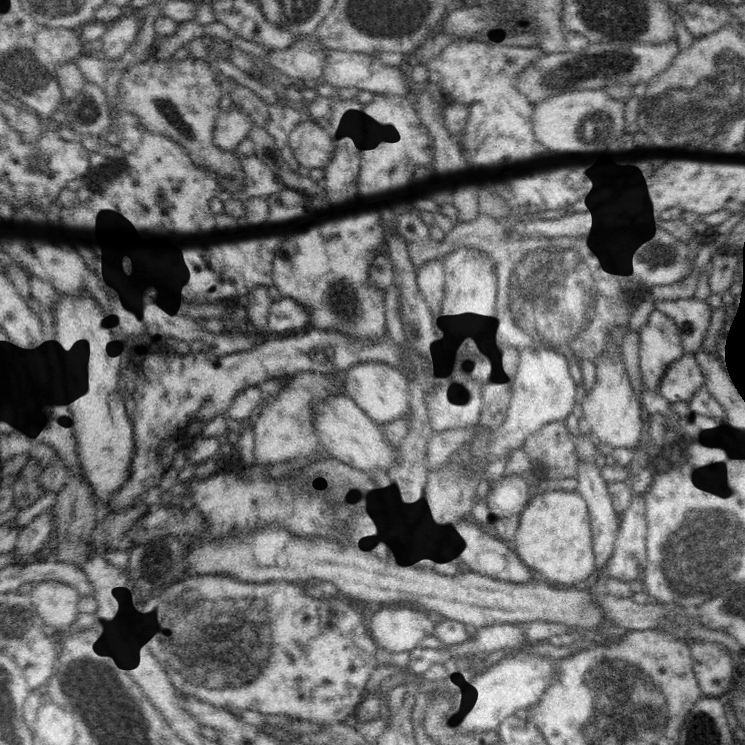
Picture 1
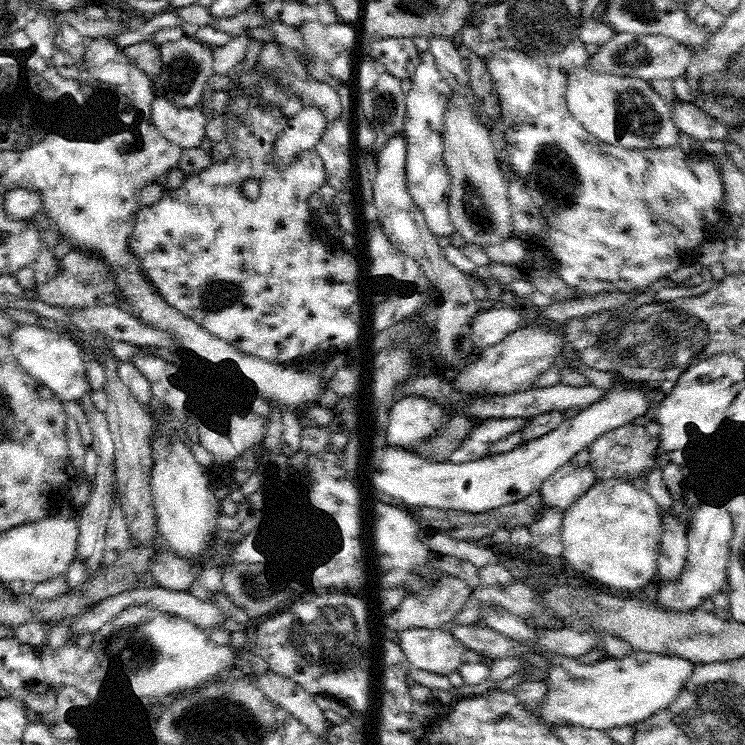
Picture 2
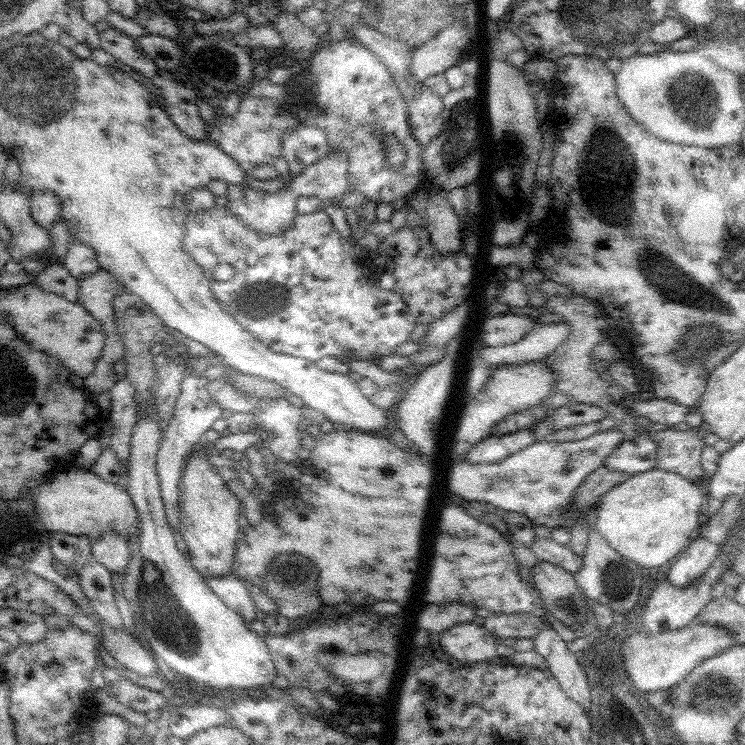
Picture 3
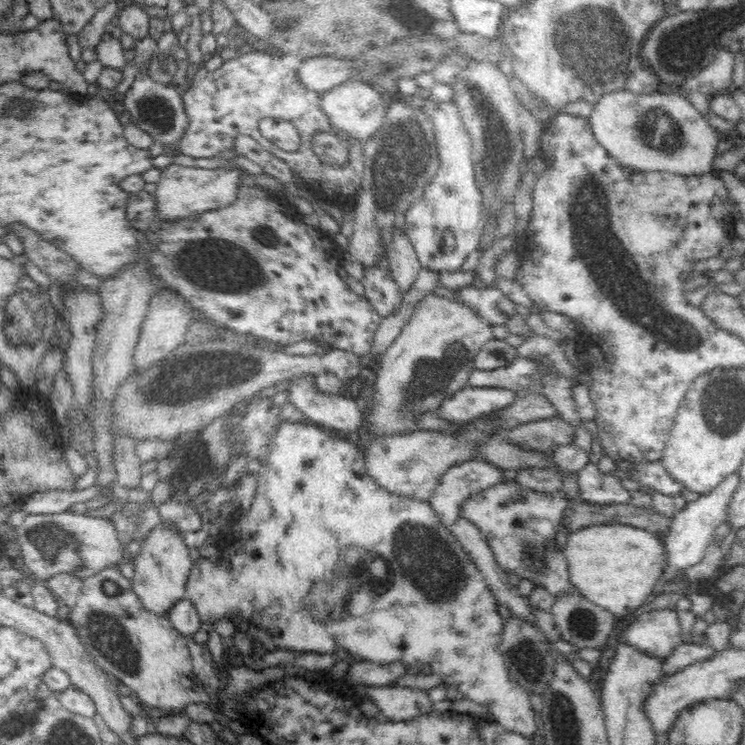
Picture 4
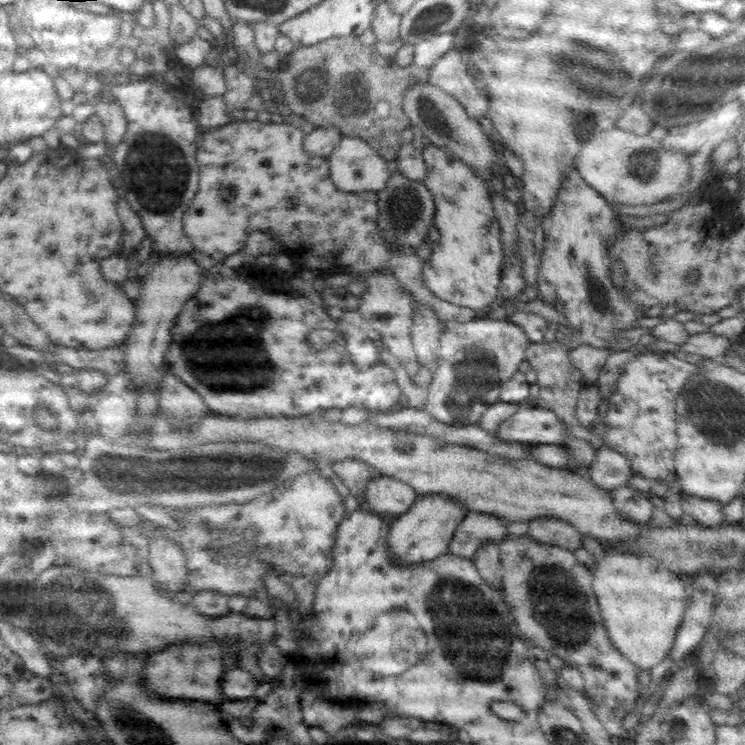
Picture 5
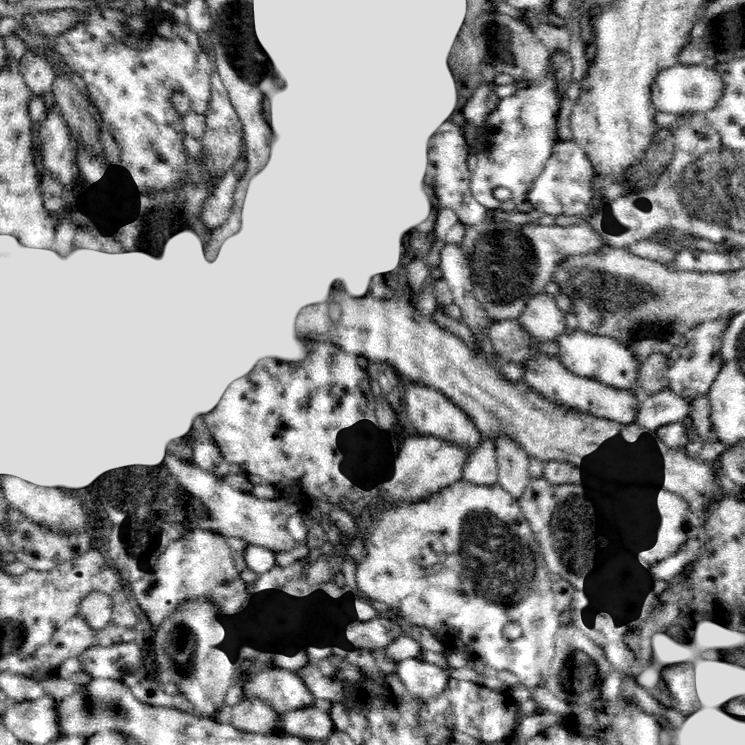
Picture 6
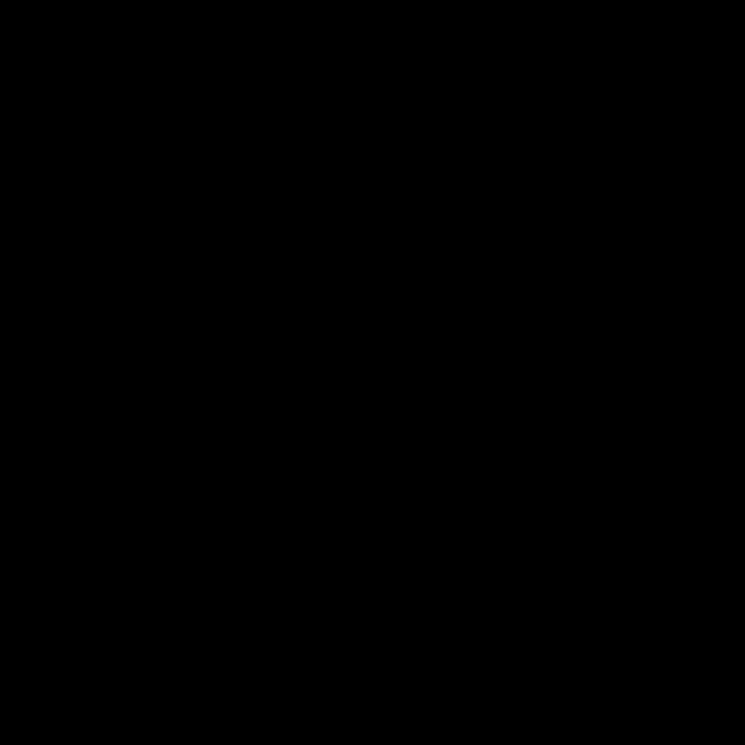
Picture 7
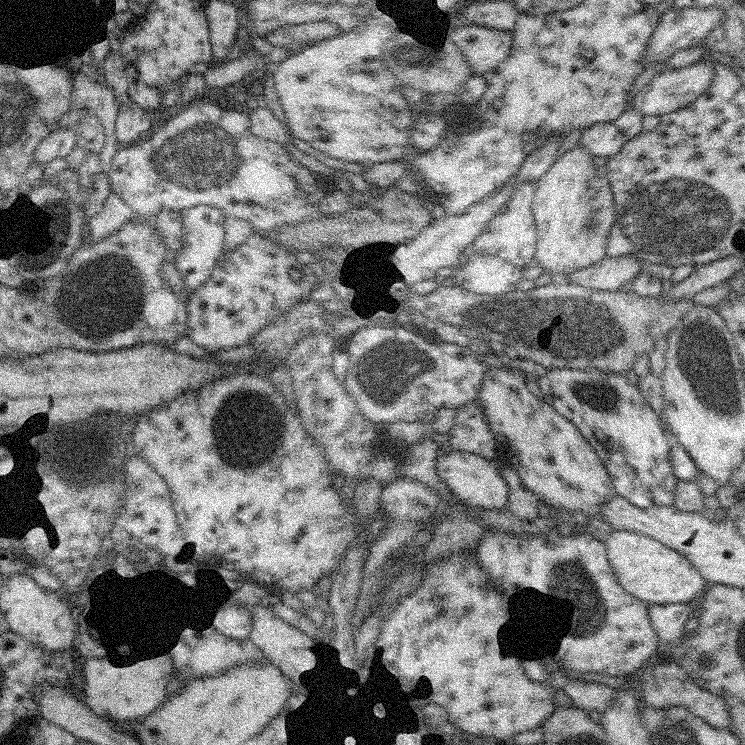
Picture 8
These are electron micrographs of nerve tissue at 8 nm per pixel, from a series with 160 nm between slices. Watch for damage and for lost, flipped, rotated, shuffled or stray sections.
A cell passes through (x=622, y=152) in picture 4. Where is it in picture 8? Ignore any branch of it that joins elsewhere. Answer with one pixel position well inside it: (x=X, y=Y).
(x=603, y=140)

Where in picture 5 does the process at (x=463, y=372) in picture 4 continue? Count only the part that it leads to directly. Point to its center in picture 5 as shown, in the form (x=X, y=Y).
(x=474, y=361)

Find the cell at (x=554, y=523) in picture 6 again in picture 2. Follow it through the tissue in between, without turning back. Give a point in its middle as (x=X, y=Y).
(x=494, y=482)

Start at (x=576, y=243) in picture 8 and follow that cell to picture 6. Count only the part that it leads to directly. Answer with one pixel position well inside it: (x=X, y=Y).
(x=651, y=20)

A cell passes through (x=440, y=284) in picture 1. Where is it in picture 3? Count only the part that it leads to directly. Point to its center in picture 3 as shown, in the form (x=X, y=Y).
(x=500, y=330)

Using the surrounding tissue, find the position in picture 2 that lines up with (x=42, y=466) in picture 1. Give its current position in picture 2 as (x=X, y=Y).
(x=102, y=493)

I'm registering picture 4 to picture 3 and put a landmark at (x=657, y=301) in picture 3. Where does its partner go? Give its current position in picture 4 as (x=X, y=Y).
(x=618, y=323)

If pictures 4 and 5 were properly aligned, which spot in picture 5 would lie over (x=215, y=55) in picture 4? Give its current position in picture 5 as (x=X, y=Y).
(x=238, y=120)

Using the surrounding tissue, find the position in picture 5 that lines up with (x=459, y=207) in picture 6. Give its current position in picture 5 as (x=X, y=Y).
(x=428, y=304)

